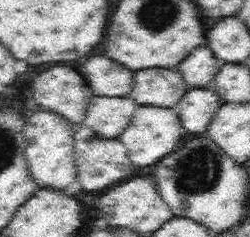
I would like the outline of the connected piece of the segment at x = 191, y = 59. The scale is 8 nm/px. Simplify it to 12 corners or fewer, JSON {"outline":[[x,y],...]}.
{"outline":[[208,45],[177,65],[189,87],[212,85],[221,64]]}

